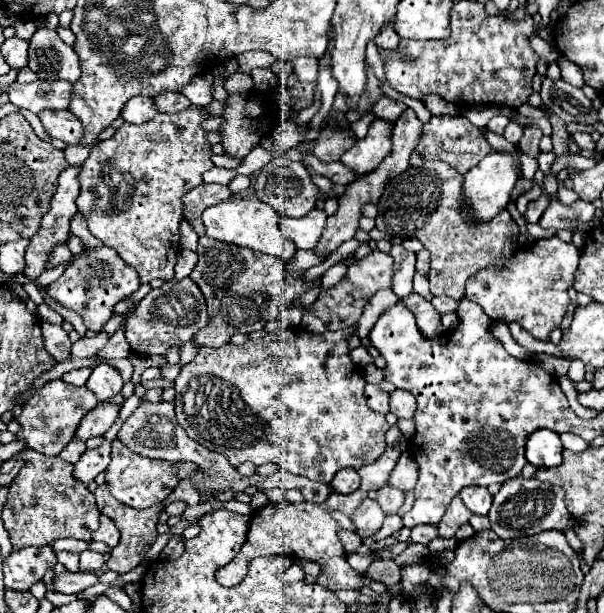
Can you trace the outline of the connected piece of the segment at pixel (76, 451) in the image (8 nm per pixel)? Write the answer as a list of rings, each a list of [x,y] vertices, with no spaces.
[[[74,440],[74,442],[70,442],[64,448],[64,452],[60,454],[60,458],[66,460],[66,462],[70,462],[70,464],[76,464],[80,460],[80,456],[84,454],[84,450],[86,450],[86,444],[80,444],[78,440]]]

